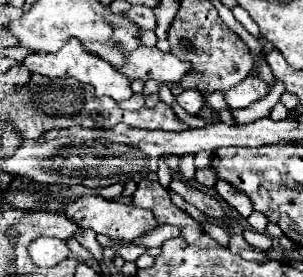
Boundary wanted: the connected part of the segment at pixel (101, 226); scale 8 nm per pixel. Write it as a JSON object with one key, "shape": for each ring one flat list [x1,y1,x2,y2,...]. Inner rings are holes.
{"shape":[[83,196,75,202,69,202,65,206,65,216,83,228,91,228,97,234,105,234,113,240,123,240,123,242,135,242,137,238,149,234,151,230,155,230,159,226,153,212,139,208,139,206,127,206,123,202,107,200,101,196]]}

